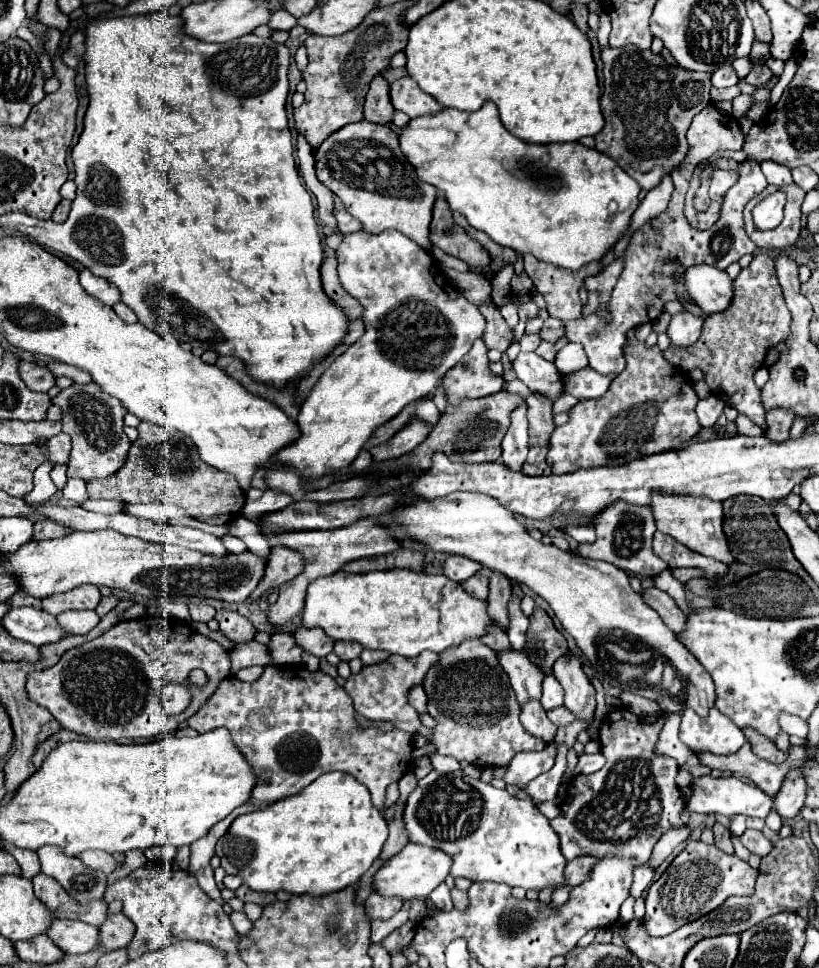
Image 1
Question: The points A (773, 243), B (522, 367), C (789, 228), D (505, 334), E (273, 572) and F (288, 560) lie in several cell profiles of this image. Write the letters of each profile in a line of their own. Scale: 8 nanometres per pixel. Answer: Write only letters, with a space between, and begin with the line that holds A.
A C
B
D
E F

